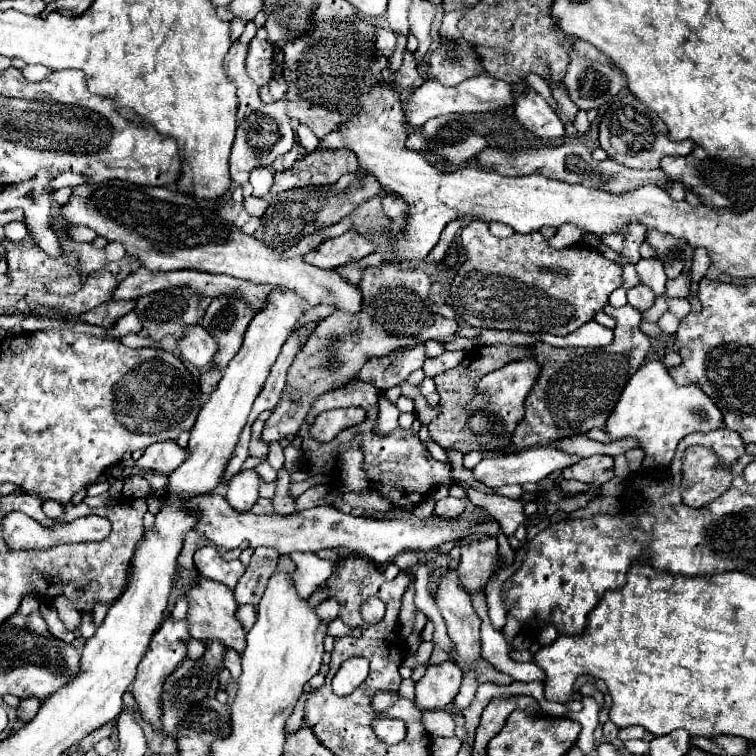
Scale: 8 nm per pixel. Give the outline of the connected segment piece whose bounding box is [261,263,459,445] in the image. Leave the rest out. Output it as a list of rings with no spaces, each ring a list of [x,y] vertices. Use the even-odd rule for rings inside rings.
[[[399,263],[367,267],[359,283],[359,291],[363,295],[361,311],[349,313],[339,309],[315,327],[313,335],[303,345],[287,371],[287,385],[273,415],[269,417],[269,421],[265,421],[261,441],[265,445],[271,445],[297,435],[301,425],[305,423],[311,403],[337,385],[355,381],[363,363],[367,363],[371,357],[385,357],[393,351],[423,345],[429,339],[443,341],[445,337],[451,337],[459,325],[457,321],[445,319],[443,315],[429,309],[431,285],[431,277],[419,267],[403,267]],[[411,291],[415,293],[411,295]],[[291,391],[297,391],[299,397],[291,399]]]

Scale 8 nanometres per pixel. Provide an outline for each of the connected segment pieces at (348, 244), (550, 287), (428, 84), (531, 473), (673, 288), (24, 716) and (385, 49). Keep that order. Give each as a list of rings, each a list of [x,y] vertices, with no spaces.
[[[347,231],[341,237],[327,239],[323,247],[313,249],[305,255],[307,263],[323,269],[337,269],[349,261],[359,261],[375,251],[375,245],[369,237],[361,235],[359,231]]]
[[[471,221],[461,231],[461,245],[467,259],[455,271],[455,277],[451,281],[451,303],[459,319],[479,329],[569,335],[583,323],[591,321],[593,315],[605,307],[611,291],[615,291],[623,283],[621,265],[605,259],[599,251],[593,251],[583,243],[577,243],[577,247],[553,249],[541,233],[513,233],[509,239],[497,239],[489,233],[485,221]]]
[[[479,75],[473,79],[465,79],[459,85],[453,87],[445,87],[441,85],[437,79],[427,79],[411,97],[405,109],[405,119],[407,125],[411,127],[421,127],[425,121],[439,117],[439,115],[447,115],[447,113],[481,113],[481,111],[493,111],[493,109],[503,109],[515,103],[513,97],[513,85],[511,83],[503,83],[495,77],[489,75]]]
[[[555,445],[529,447],[529,449],[523,449],[519,453],[505,453],[505,455],[497,455],[497,457],[485,457],[473,469],[473,473],[475,473],[475,479],[485,483],[487,487],[501,487],[501,485],[511,485],[511,483],[525,485],[525,483],[539,483],[541,479],[545,479],[553,471],[563,471],[565,467],[571,467],[577,461],[579,461],[577,455],[567,455],[565,451],[557,449]]]
[[[681,273],[677,279],[673,281],[667,281],[667,297],[685,297],[687,291],[689,291],[689,275],[687,273]]]
[[[23,699],[21,705],[19,705],[19,709],[17,709],[17,717],[23,723],[29,723],[37,715],[39,707],[41,707],[41,701],[39,699]]]
[[[377,29],[375,33],[375,45],[381,49],[381,53],[389,59],[395,51],[395,45],[397,45],[397,35],[389,29]]]

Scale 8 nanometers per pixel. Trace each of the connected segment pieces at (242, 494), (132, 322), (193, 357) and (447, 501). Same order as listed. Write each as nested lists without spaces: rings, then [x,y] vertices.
[[[255,469],[239,471],[229,479],[225,499],[237,511],[249,511],[259,499],[259,485],[261,485],[261,477],[257,475]]]
[[[135,311],[127,313],[125,317],[119,319],[119,323],[109,331],[109,337],[123,337],[127,333],[139,333],[143,327],[139,323],[139,315]]]
[[[199,325],[199,327],[187,329],[187,335],[179,339],[179,349],[181,349],[183,361],[193,363],[195,367],[207,367],[207,369],[215,367],[213,359],[219,345],[205,327]]]
[[[445,497],[435,503],[435,515],[463,515],[467,505],[467,499],[457,499],[457,497]]]

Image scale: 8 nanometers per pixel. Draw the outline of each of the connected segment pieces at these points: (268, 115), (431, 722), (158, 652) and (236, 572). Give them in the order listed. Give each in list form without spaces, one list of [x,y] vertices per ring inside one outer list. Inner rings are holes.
[[[239,39],[231,41],[231,49],[225,55],[225,67],[231,77],[231,81],[237,85],[237,97],[239,97],[239,107],[237,107],[237,137],[231,149],[229,157],[229,169],[231,169],[231,179],[237,185],[249,183],[249,171],[257,165],[271,165],[275,157],[285,155],[295,141],[293,127],[287,117],[287,99],[275,101],[273,105],[265,105],[259,99],[259,87],[249,79],[245,71],[245,61],[247,61],[247,45],[243,45]]]
[[[425,711],[421,723],[433,737],[455,737],[455,723],[447,711]]]
[[[169,615],[163,625],[157,629],[157,633],[153,635],[149,649],[143,657],[143,661],[137,667],[137,677],[131,685],[131,693],[139,705],[139,711],[143,715],[143,719],[147,723],[151,723],[155,729],[161,727],[161,709],[159,709],[159,697],[161,697],[161,687],[167,679],[167,675],[171,675],[171,671],[183,661],[183,657],[187,655],[187,643],[189,643],[191,635],[189,635],[189,621],[187,619],[173,619],[173,615]]]
[[[207,547],[195,553],[195,567],[203,577],[225,583],[229,589],[235,589],[235,583],[245,573],[245,567],[241,565],[239,559],[223,561],[217,549],[207,549]]]

